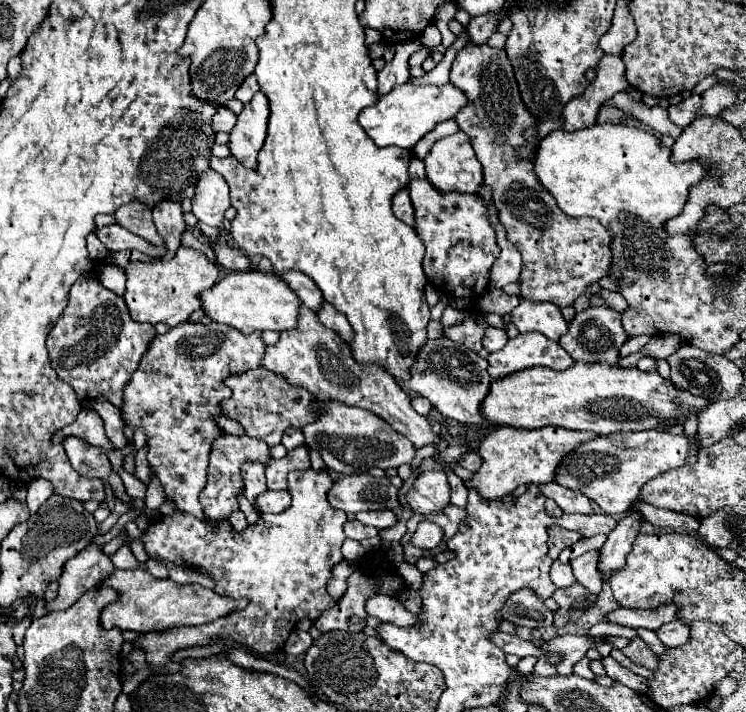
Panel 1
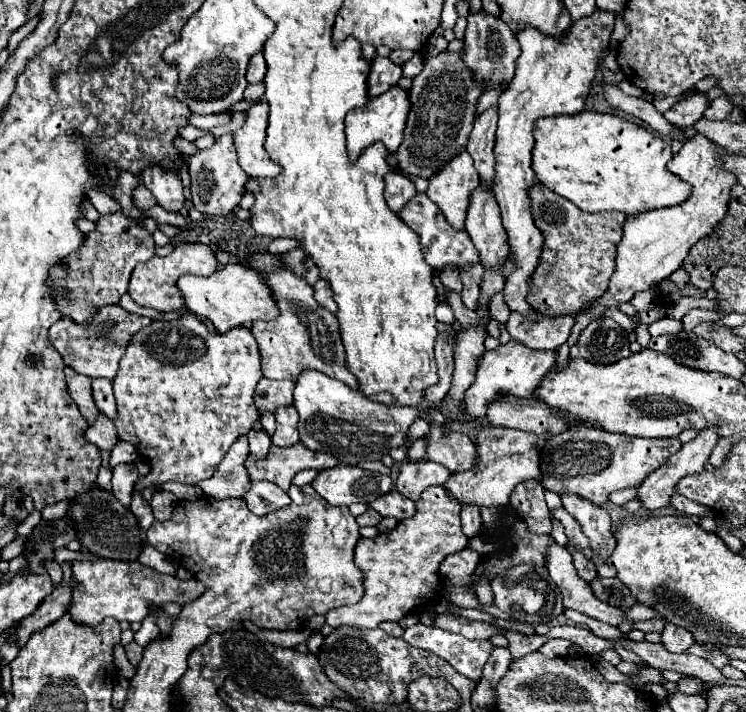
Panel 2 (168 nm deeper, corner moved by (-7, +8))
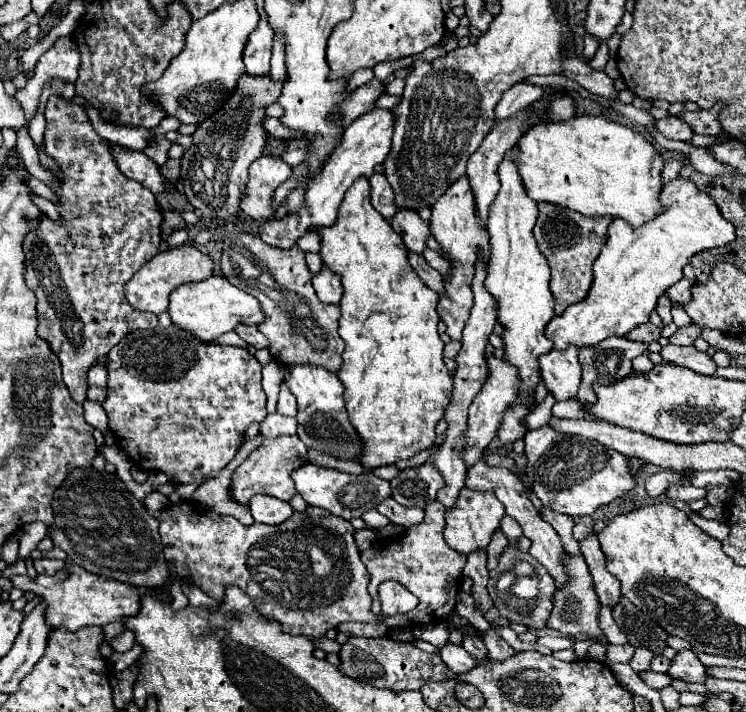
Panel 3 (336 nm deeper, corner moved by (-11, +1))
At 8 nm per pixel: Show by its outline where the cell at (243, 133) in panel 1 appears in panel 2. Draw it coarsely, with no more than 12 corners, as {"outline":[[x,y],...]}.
{"outline":[[268,103],[248,109],[234,131],[238,165],[248,177],[282,169],[266,149]]}

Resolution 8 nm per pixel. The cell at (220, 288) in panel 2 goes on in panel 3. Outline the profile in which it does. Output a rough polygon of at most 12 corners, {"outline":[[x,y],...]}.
{"outline":[[224,276],[178,286],[176,326],[212,342],[266,316]]}

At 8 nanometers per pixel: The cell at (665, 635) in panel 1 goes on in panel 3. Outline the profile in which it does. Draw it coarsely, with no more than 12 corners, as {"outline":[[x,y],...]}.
{"outline":[[678,650],[668,674],[704,682],[706,666],[692,650]]}

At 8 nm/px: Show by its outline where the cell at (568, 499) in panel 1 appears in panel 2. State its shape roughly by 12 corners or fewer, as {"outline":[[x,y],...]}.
{"outline":[[560,495],[564,509],[590,541],[600,577],[616,577],[606,565],[614,551],[608,513],[576,495]]}

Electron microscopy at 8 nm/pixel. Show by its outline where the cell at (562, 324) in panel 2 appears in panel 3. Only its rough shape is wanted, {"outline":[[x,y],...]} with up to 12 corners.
{"outline":[[552,348],[538,358],[546,388],[556,400],[576,398],[578,350]]}

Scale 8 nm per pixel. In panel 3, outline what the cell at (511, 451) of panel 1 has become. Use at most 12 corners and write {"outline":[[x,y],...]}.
{"outline":[[462,488],[446,512],[444,540],[486,548],[504,506],[494,492]]}

